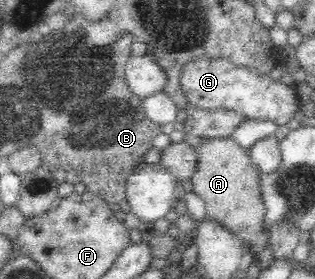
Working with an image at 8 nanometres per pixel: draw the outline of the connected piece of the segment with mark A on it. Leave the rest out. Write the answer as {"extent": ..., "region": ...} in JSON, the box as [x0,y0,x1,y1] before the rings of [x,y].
{"extent":[191,138,270,254],"region":[[[207,138],[197,145],[197,171],[193,173],[191,183],[193,191],[206,205],[202,221],[217,222],[224,225],[237,239],[241,240],[246,252],[256,254],[269,248],[270,232],[267,229],[265,215],[267,208],[261,192],[261,172],[252,162],[249,151],[229,138]]]}

